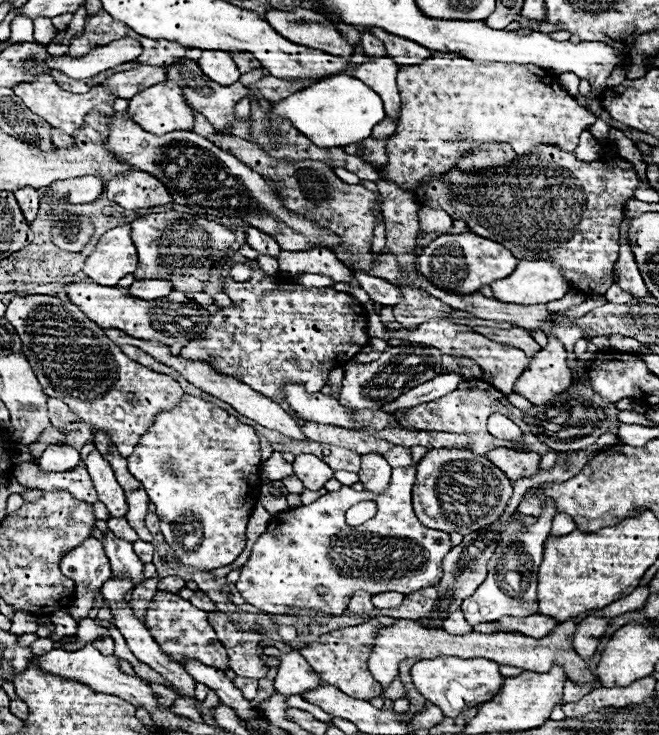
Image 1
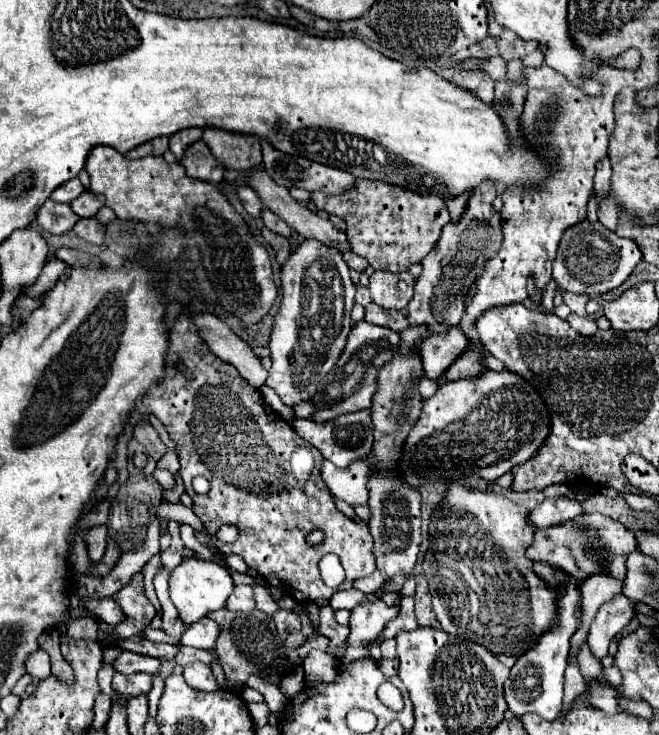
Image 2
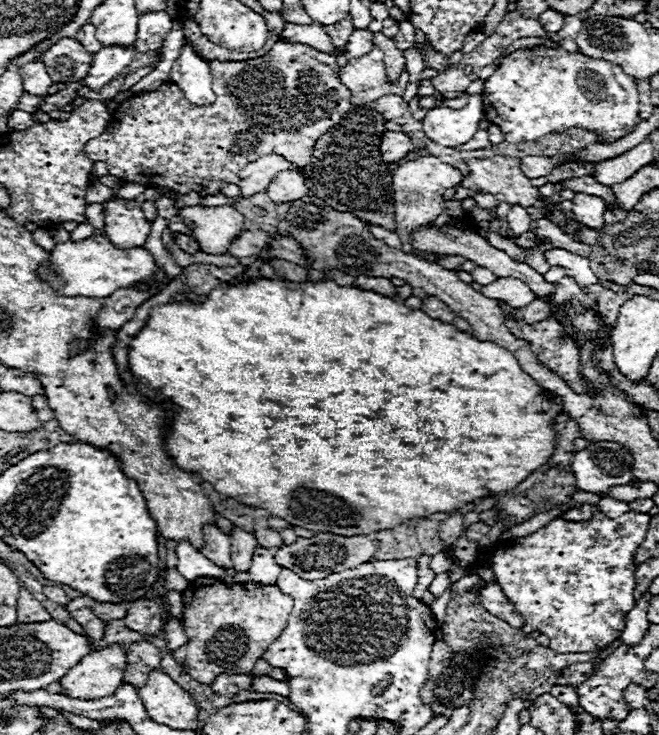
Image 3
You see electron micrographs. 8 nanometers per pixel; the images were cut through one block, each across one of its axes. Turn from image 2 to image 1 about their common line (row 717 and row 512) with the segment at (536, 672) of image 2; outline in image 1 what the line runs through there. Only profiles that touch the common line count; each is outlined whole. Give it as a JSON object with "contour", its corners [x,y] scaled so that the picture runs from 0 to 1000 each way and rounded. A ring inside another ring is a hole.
{"contour":[[[810,664],[810,675],[822,680],[822,699],[813,702],[813,710],[804,716],[795,716],[792,707],[777,707],[768,713],[768,718],[756,729],[756,743],[750,748],[750,756],[741,765],[741,784],[725,797],[725,803],[701,819],[701,833],[707,835],[707,844],[722,852],[728,846],[753,846],[762,838],[804,838],[816,833],[813,819],[813,778],[822,765],[822,740],[835,727],[838,705],[847,699],[844,686],[838,678],[822,672],[822,664]]]}

